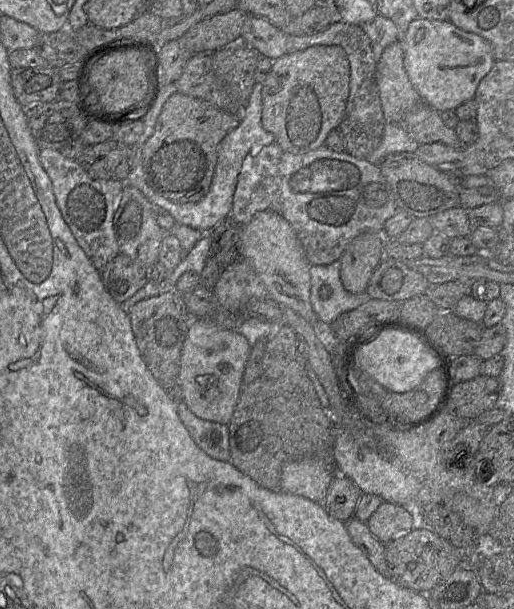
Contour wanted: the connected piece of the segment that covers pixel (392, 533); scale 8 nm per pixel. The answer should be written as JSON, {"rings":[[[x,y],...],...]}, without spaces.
{"rings":[[[382,502],[366,524],[372,535],[385,544],[411,531],[413,518],[403,506]]]}

